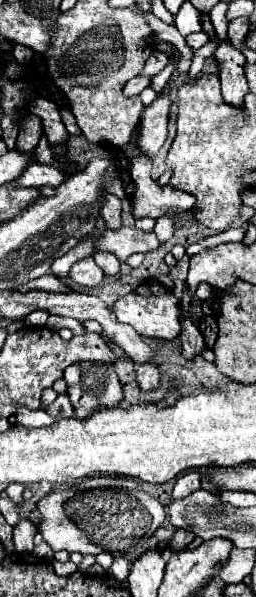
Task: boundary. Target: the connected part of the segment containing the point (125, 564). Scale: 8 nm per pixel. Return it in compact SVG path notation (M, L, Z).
M119 557L119 559L115 559L115 561L113 561L113 565L111 565L109 573L111 573L117 581L125 581L125 579L127 579L129 569L131 569L131 563L129 563L125 557Z

